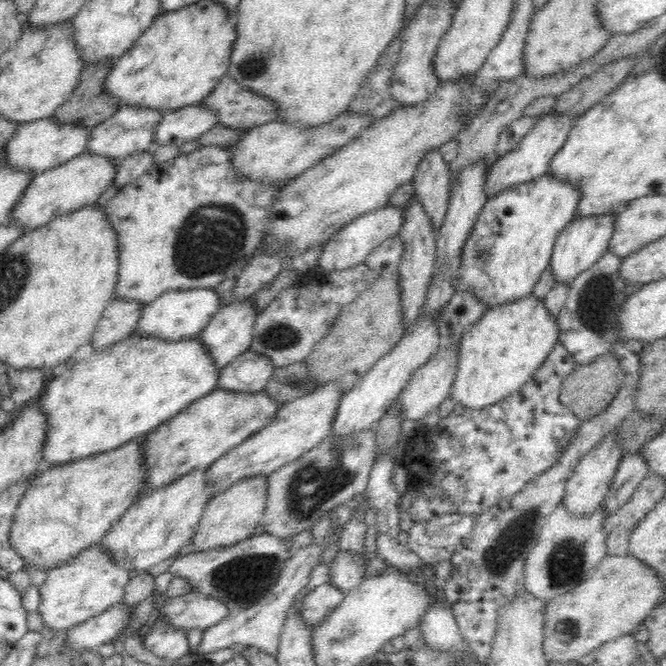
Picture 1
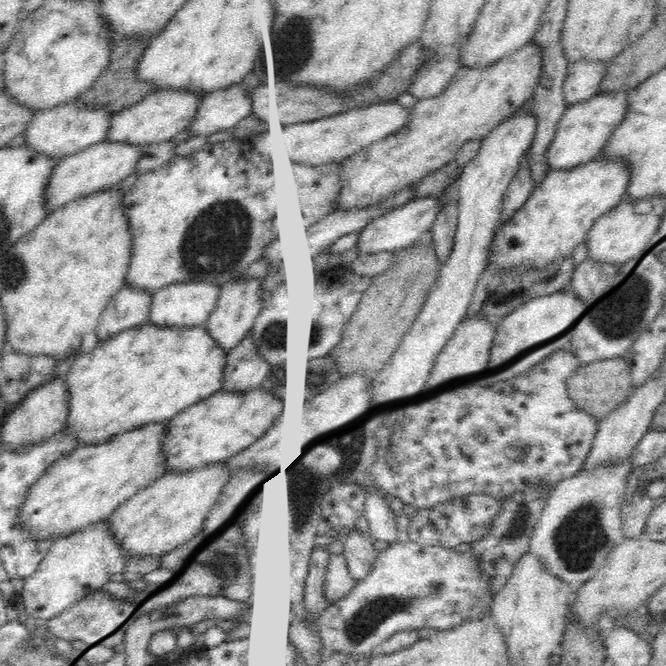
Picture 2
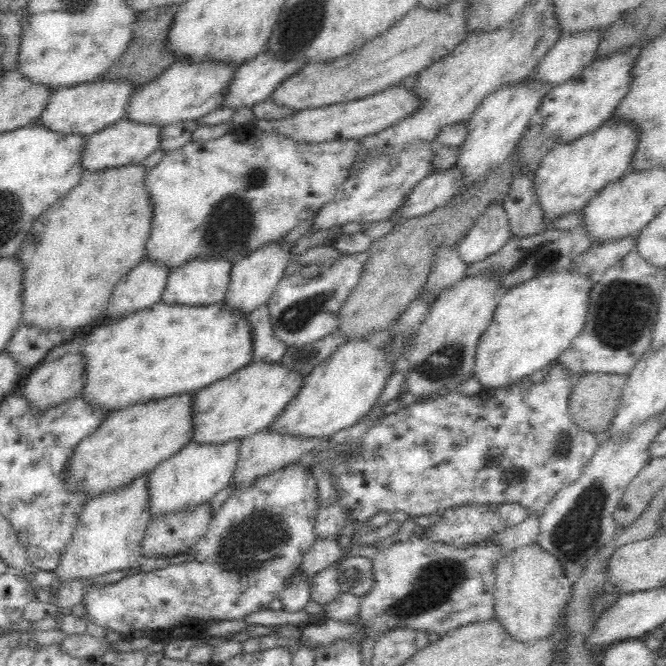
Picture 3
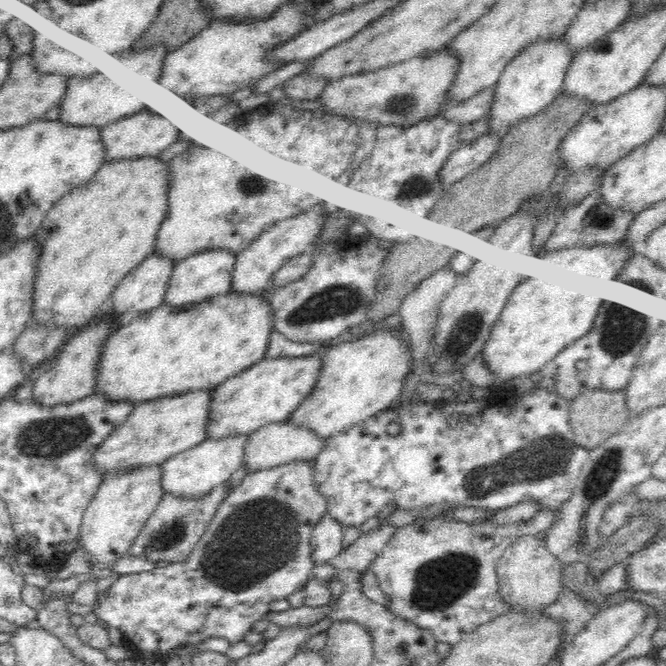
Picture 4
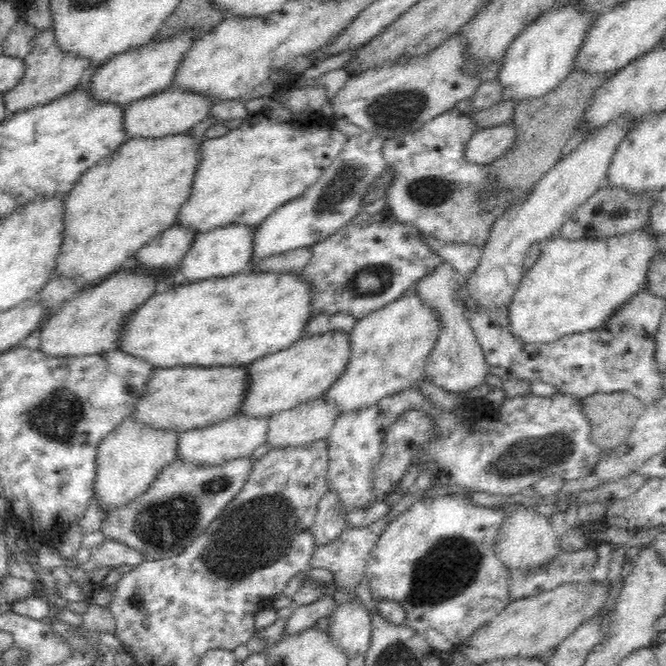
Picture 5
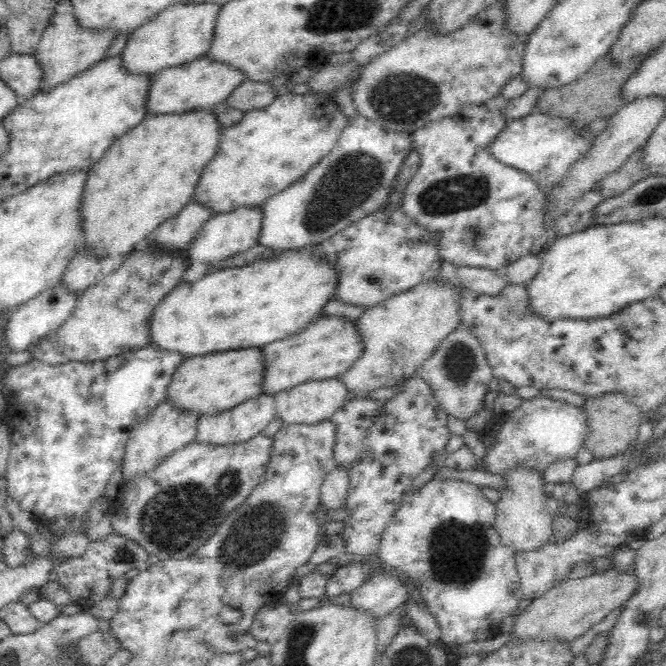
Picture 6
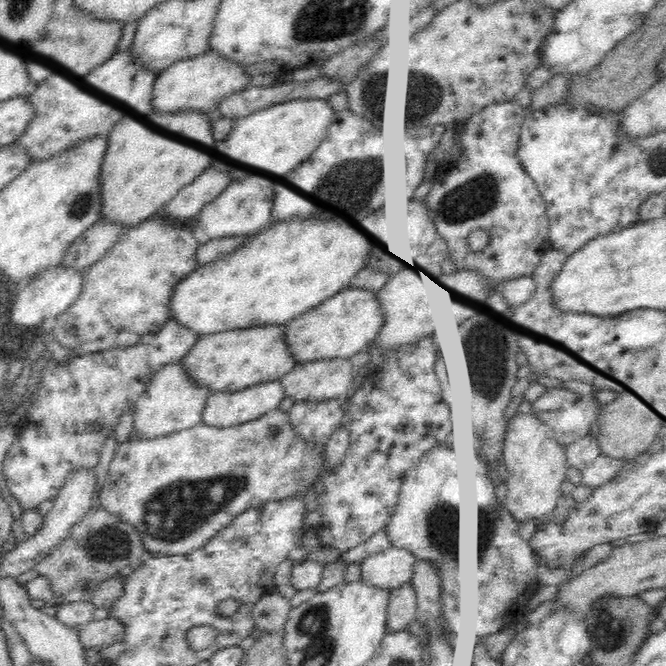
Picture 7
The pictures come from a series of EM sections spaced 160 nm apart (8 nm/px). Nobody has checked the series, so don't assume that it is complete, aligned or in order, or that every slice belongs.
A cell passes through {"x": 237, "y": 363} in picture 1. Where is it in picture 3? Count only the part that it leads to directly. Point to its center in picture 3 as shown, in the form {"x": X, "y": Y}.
{"x": 267, "y": 347}

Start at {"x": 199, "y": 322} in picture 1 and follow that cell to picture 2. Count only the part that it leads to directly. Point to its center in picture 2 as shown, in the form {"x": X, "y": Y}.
{"x": 188, "y": 304}

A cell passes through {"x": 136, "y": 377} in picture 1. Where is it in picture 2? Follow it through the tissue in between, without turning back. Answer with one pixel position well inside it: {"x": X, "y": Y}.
{"x": 152, "y": 373}

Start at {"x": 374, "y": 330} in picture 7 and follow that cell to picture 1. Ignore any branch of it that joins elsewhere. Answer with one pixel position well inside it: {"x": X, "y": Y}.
{"x": 212, "y": 425}

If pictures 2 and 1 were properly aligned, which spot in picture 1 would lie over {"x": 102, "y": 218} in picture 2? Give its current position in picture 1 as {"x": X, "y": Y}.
{"x": 105, "y": 212}

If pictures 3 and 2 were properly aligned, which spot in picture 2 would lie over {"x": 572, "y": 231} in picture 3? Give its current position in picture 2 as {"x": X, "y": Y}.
{"x": 584, "y": 237}

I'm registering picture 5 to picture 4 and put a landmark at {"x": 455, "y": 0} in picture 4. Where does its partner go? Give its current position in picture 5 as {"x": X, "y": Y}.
{"x": 441, "y": 13}

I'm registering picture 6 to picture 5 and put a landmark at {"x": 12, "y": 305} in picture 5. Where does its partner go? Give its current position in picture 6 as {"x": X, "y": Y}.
{"x": 21, "y": 313}

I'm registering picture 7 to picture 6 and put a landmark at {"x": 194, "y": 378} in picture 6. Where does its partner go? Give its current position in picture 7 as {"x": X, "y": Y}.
{"x": 192, "y": 371}

